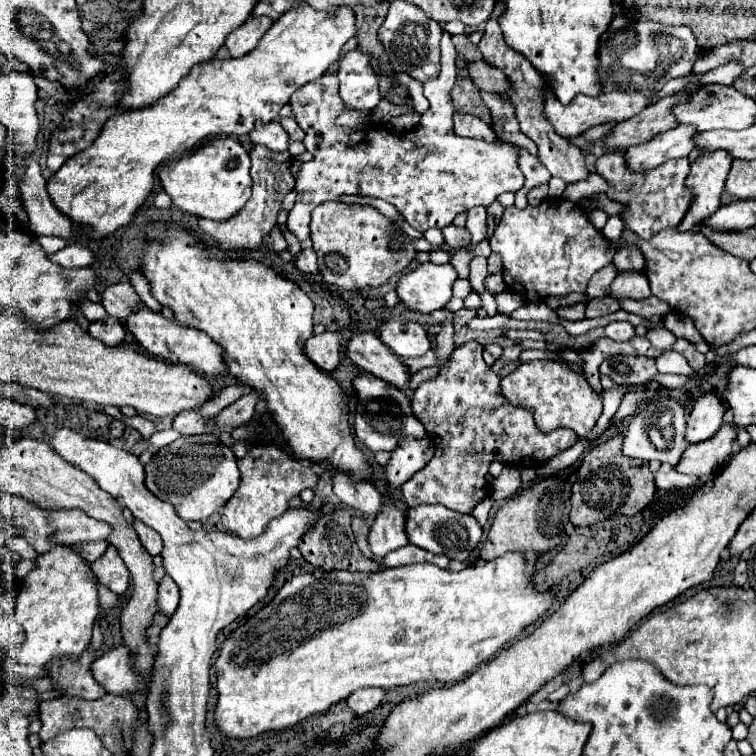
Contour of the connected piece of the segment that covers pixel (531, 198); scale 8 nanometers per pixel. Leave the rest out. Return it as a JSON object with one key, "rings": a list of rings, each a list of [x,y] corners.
{"rings":[[[537,185],[527,193],[527,201],[529,205],[539,205],[543,199],[547,197],[547,185]]]}

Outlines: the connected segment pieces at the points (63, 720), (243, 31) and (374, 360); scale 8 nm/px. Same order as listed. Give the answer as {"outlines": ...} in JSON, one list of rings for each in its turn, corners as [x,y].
{"outlines":[[[[105,695],[97,701],[85,701],[79,697],[55,697],[55,699],[47,699],[39,703],[39,719],[43,723],[39,737],[41,741],[49,741],[55,735],[67,731],[67,729],[75,729],[75,727],[89,727],[93,729],[99,739],[103,741],[103,745],[111,751],[111,753],[121,753],[121,755],[129,755],[131,751],[131,735],[133,735],[133,727],[137,721],[137,709],[135,705],[125,699],[125,697],[115,697],[115,695]]],[[[249,17],[241,27],[229,33],[225,47],[229,49],[231,57],[243,57],[253,51],[263,37],[263,33],[273,25],[271,17]]],[[[373,331],[353,335],[345,343],[345,353],[361,371],[371,373],[399,389],[405,389],[411,379],[407,367],[389,353],[385,343]]]]}

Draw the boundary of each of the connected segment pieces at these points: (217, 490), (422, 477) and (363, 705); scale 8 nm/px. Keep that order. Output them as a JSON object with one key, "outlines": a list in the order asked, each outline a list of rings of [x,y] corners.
{"outlines":[[[[211,435],[179,437],[159,449],[145,463],[145,485],[161,501],[171,503],[183,521],[205,521],[219,511],[239,487],[239,469],[231,447],[217,443]]],[[[477,341],[457,347],[439,375],[421,383],[411,397],[415,417],[423,423],[435,443],[435,457],[401,487],[403,499],[409,507],[441,503],[453,511],[471,513],[473,507],[487,497],[485,475],[493,461],[507,465],[525,463],[533,453],[533,463],[543,463],[551,459],[551,455],[577,443],[577,435],[571,429],[543,435],[535,427],[529,411],[507,405],[499,387],[501,379],[485,365],[481,353],[483,347]]],[[[359,689],[347,697],[347,703],[351,709],[375,709],[381,703],[383,695],[383,689]]]]}

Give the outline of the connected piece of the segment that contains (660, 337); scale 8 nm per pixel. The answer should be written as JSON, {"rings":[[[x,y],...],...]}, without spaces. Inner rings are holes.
{"rings":[[[663,327],[649,329],[645,337],[651,341],[651,345],[655,345],[655,347],[657,347],[657,349],[661,349],[661,351],[671,349],[671,347],[673,347],[673,343],[675,343],[675,339],[677,339],[675,335],[671,335],[671,331],[667,331],[667,329],[663,329]]]}

